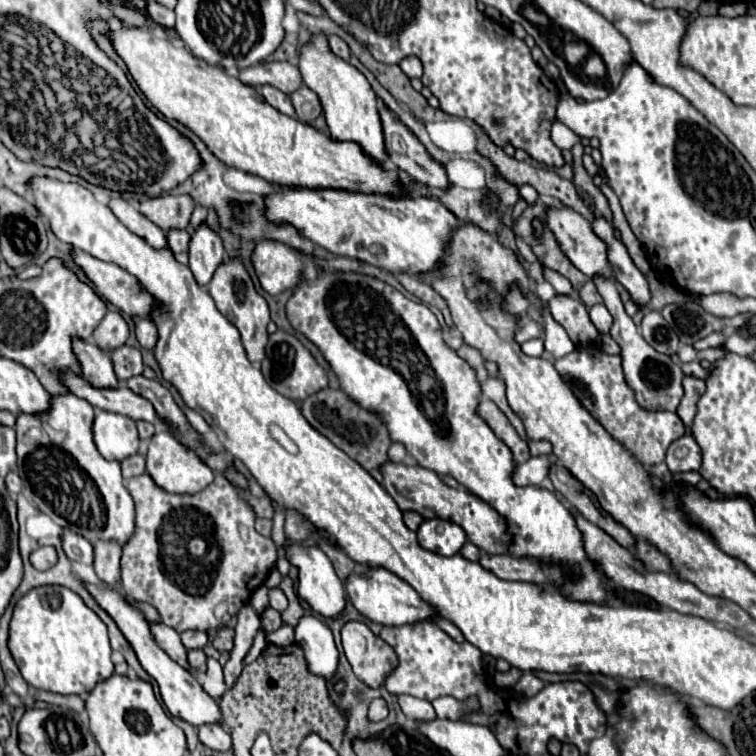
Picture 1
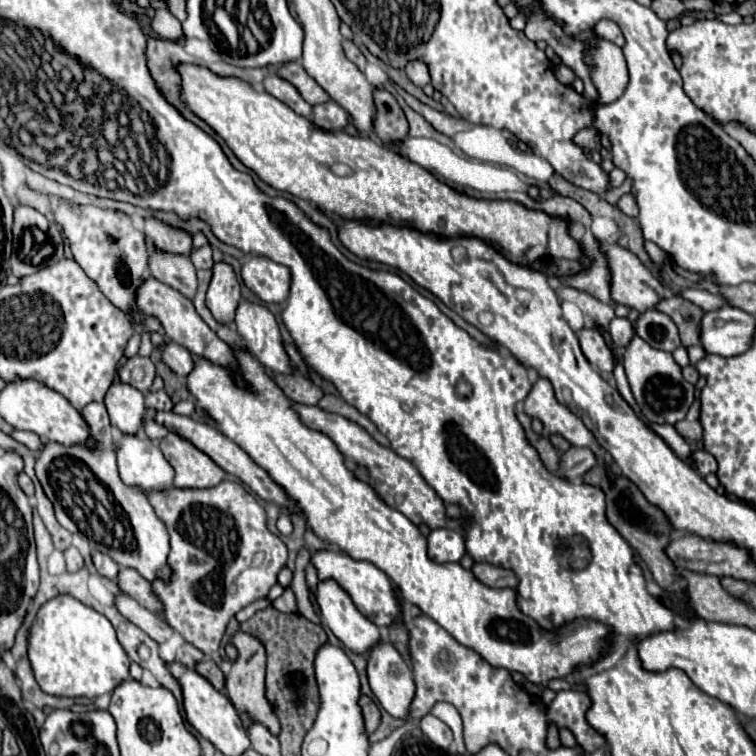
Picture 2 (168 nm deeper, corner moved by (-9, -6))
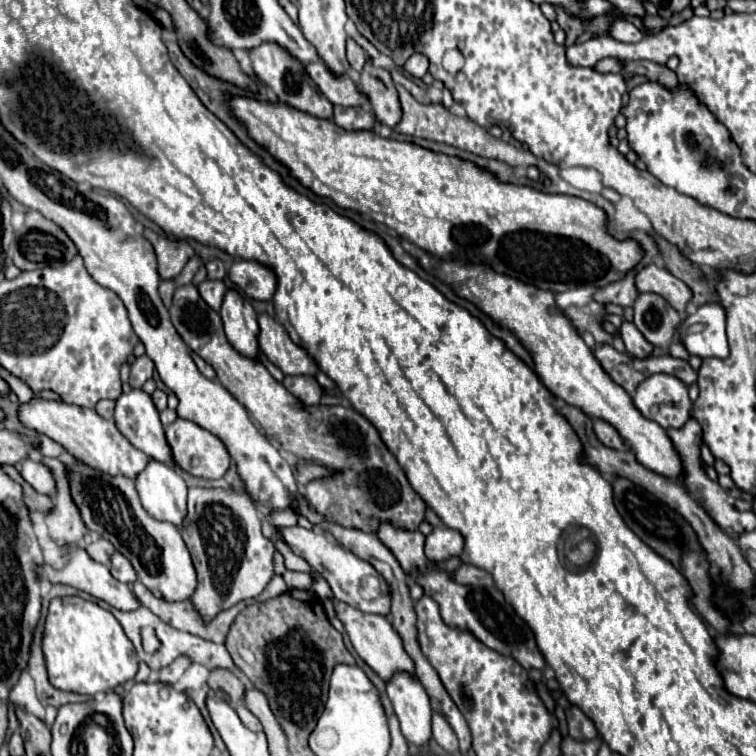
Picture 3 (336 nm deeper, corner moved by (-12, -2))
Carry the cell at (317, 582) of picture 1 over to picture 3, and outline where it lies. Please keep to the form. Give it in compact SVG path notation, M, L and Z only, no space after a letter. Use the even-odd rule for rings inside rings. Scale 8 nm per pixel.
M336 601L334 605L336 605L338 617L346 625L346 631L350 635L350 641L352 641L356 653L380 675L380 679L390 681L398 671L408 673L410 677L416 679L416 673L414 673L416 665L414 665L412 657L406 653L404 643L402 643L400 635L396 633L396 629L392 627L392 623L388 621L388 617L384 617L384 615L372 615L372 613L362 613L362 611L354 609L354 607L348 607L342 601Z

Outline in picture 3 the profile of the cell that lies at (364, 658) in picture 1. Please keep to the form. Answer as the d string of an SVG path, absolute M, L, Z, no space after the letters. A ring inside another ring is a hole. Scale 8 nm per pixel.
M396 673L386 683L386 689L406 741L414 745L428 745L432 739L432 707L424 687L410 675Z

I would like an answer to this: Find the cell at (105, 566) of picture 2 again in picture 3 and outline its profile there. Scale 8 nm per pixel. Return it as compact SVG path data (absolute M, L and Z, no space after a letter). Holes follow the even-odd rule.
M120 553L112 555L112 567L110 567L110 571L122 583L134 583L136 581L136 571L134 571L132 563L124 555L120 555Z

